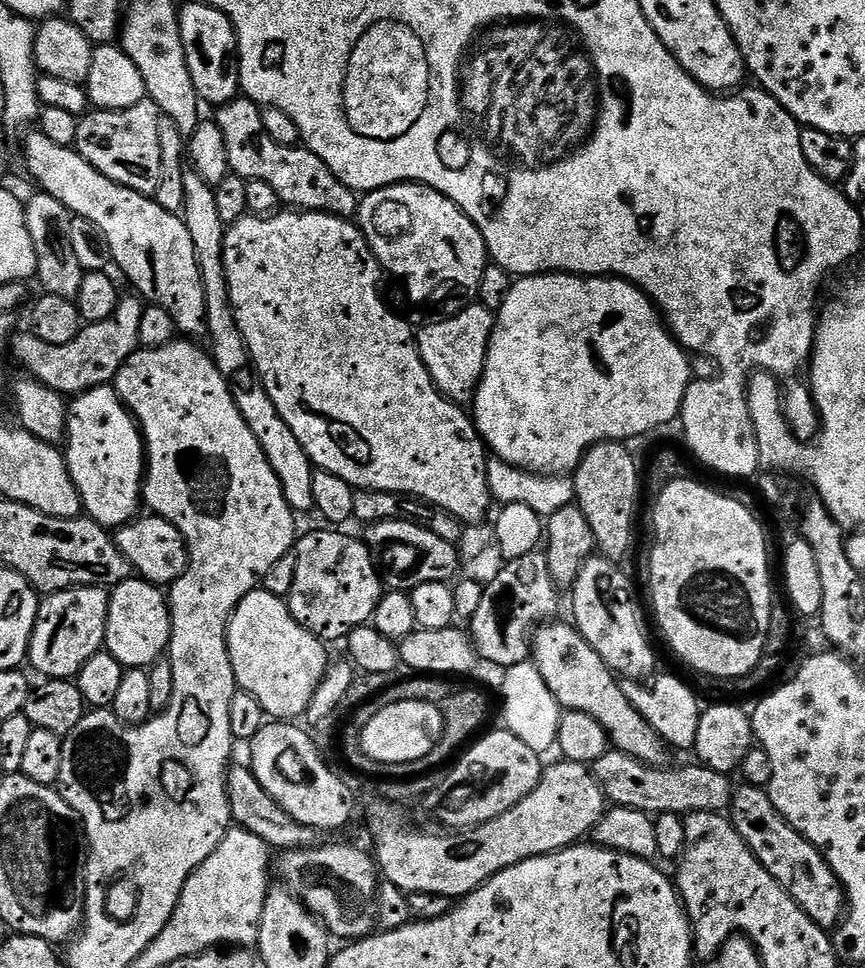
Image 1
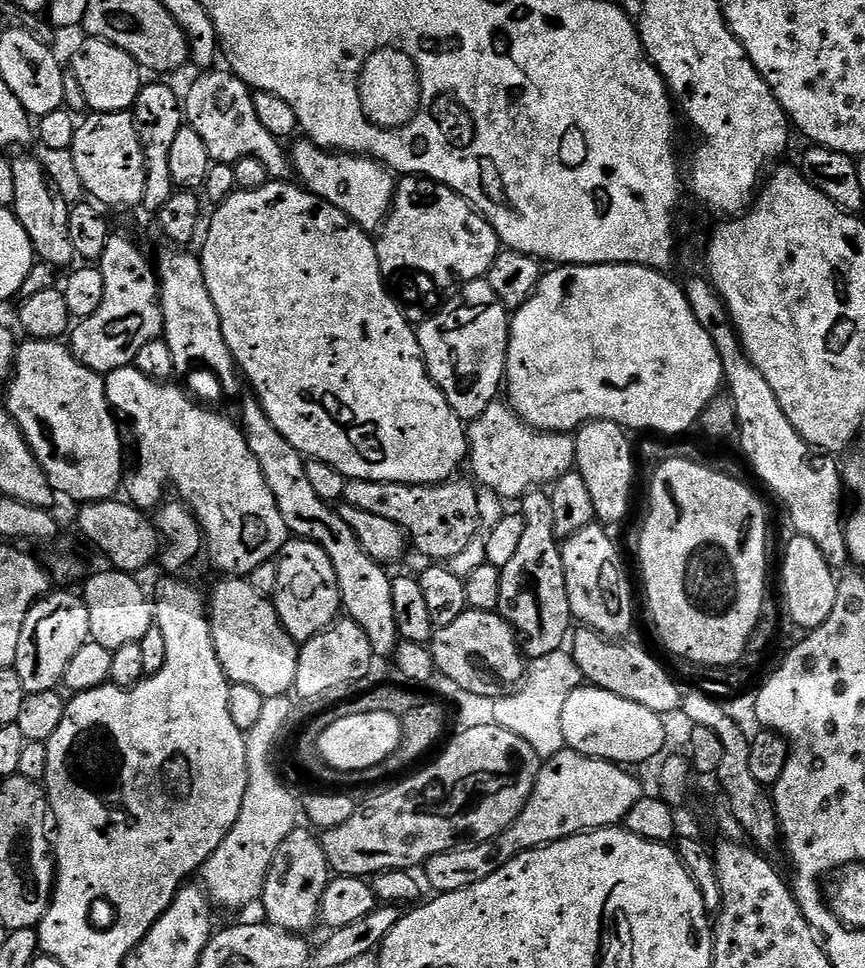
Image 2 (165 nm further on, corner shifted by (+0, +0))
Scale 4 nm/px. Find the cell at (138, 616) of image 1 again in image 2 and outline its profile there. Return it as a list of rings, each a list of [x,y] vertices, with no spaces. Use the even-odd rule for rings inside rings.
[[[107,571],[89,575],[83,581],[82,595],[86,610],[90,610],[91,641],[113,653],[122,646],[139,644],[146,637],[146,632],[154,625],[154,604],[133,573]]]

